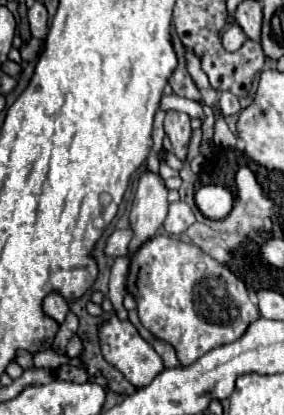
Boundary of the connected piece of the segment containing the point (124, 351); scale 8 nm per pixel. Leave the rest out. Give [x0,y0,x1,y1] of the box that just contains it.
[99,315,163,389]

